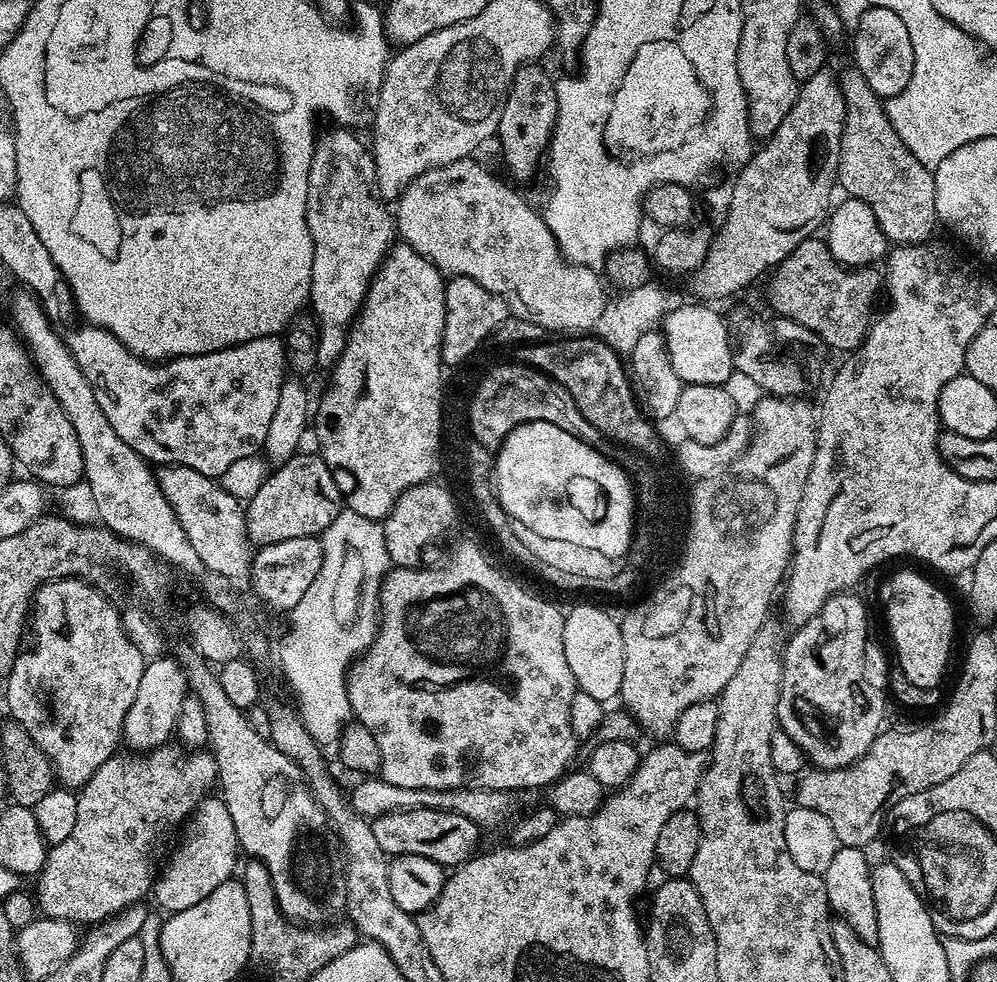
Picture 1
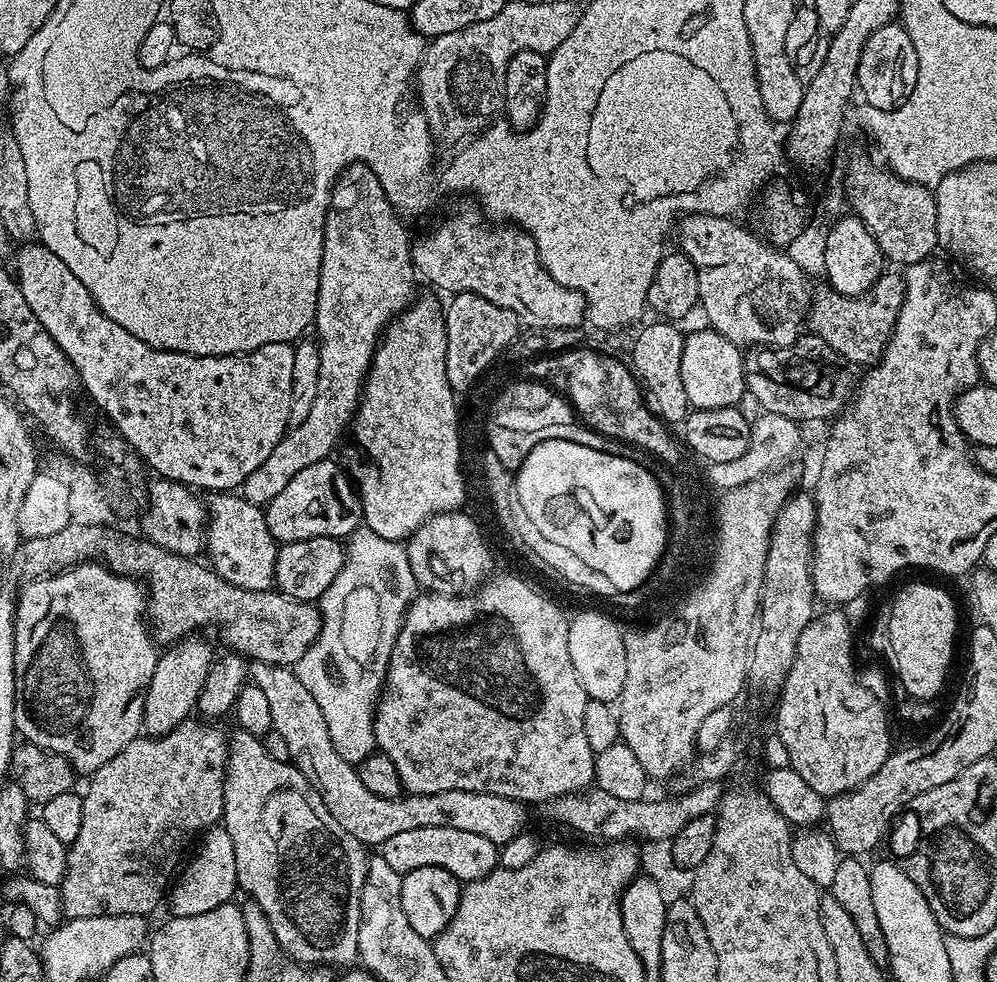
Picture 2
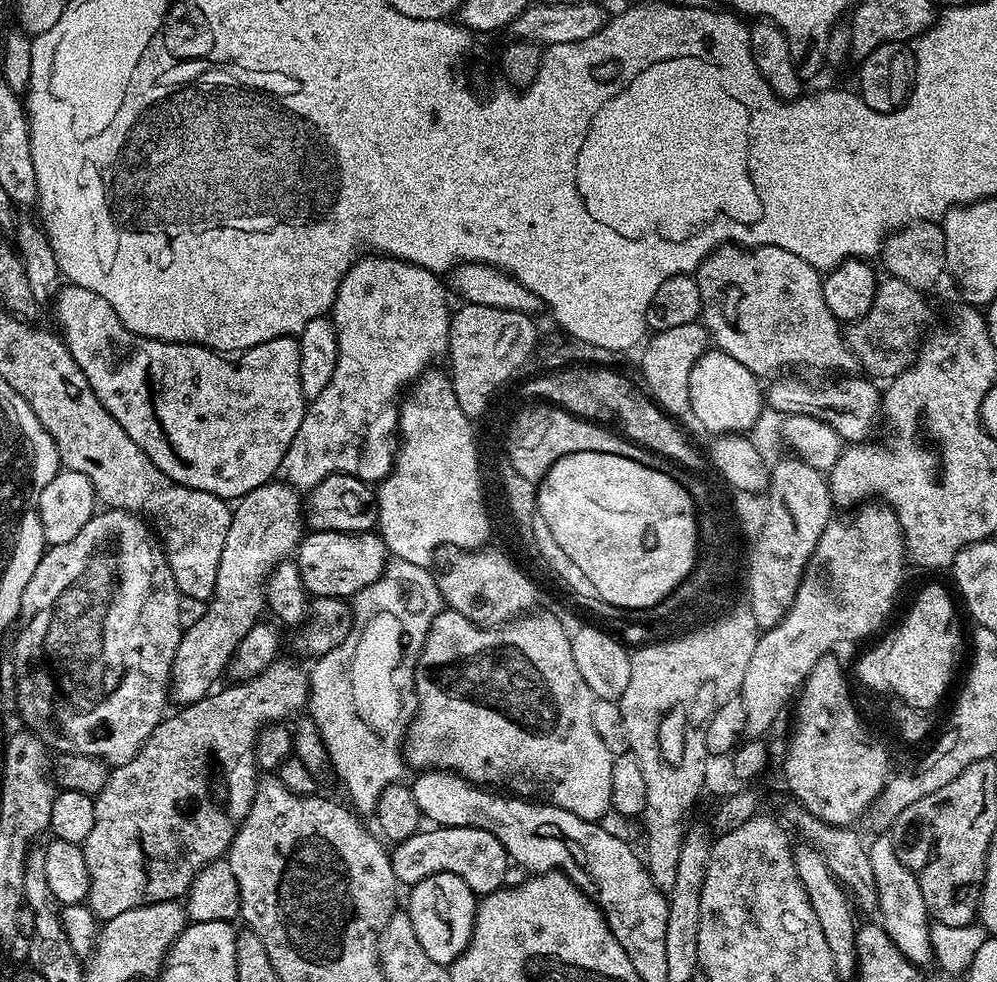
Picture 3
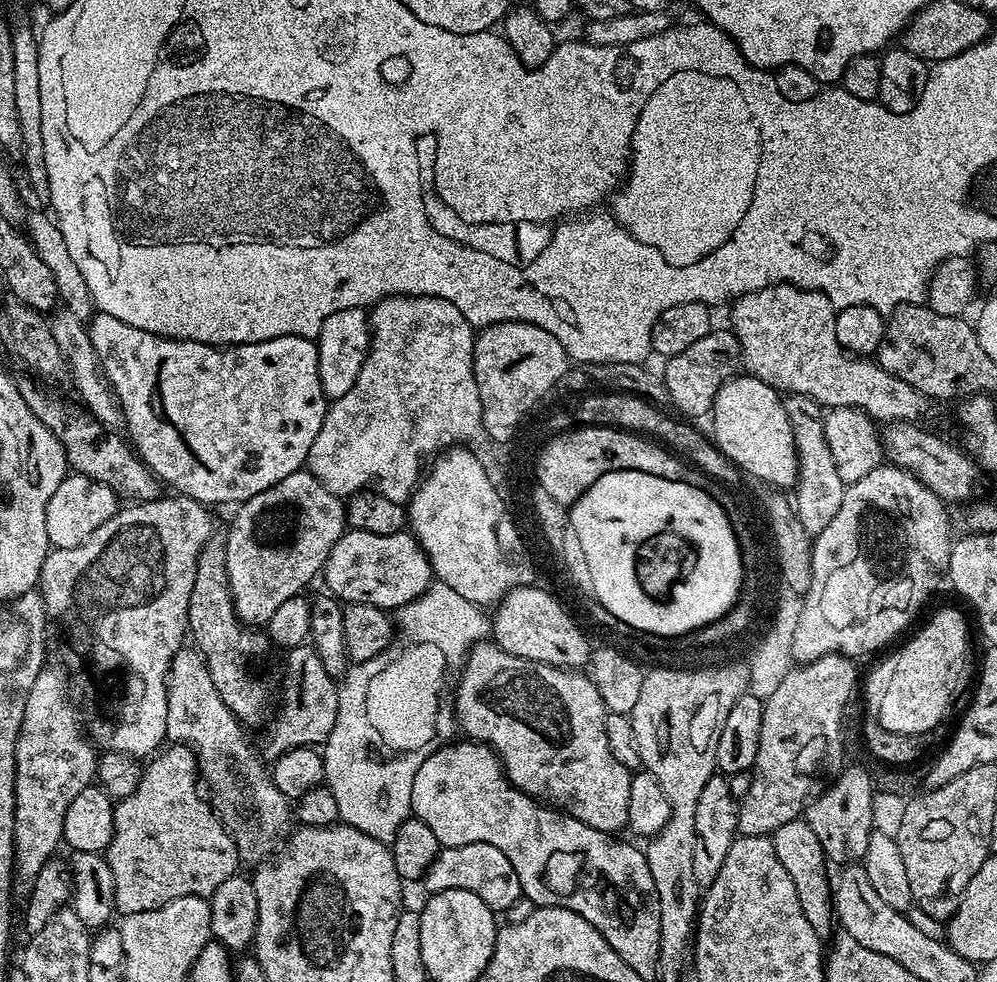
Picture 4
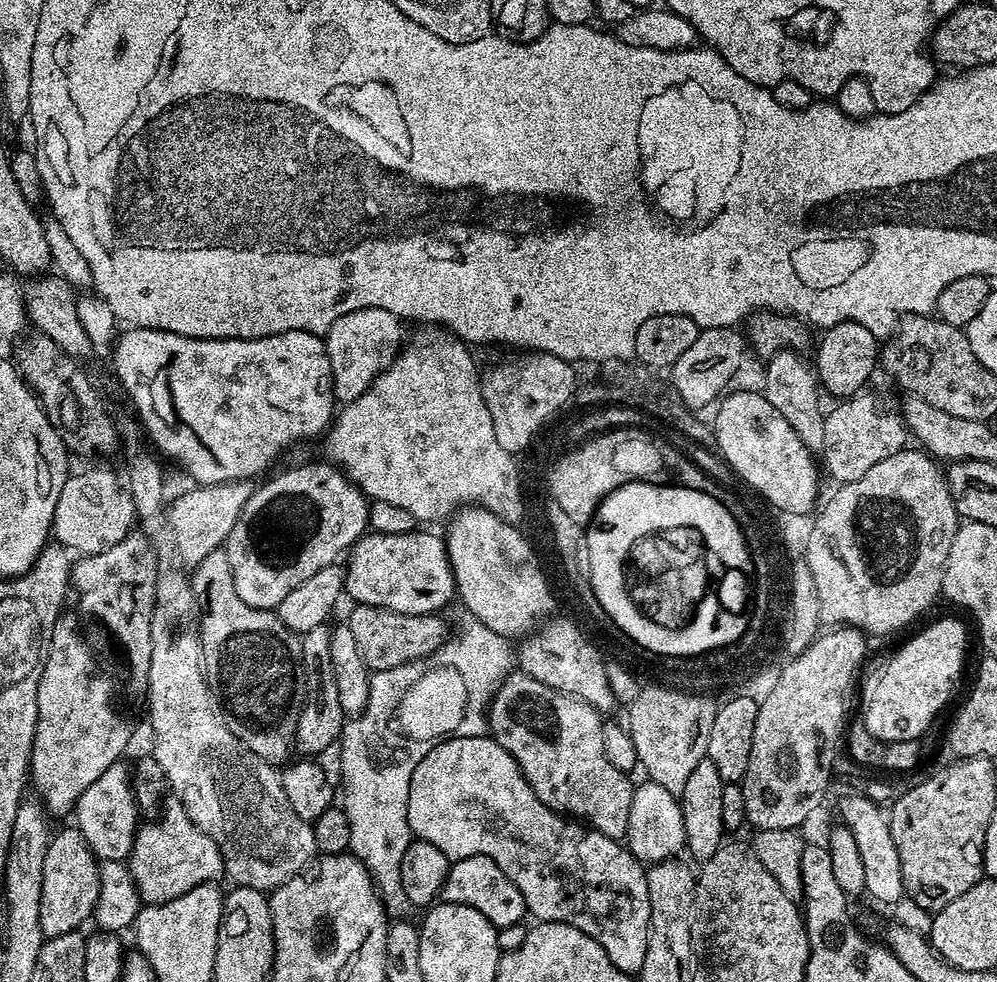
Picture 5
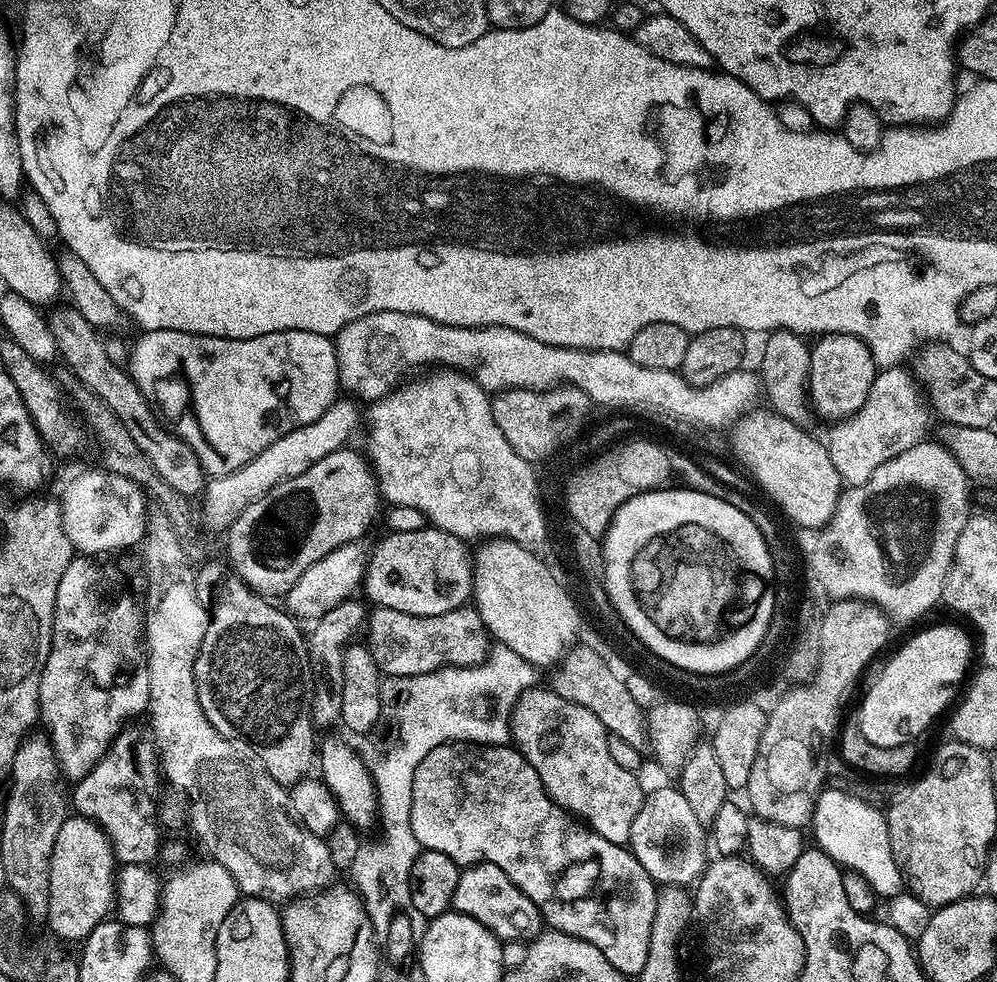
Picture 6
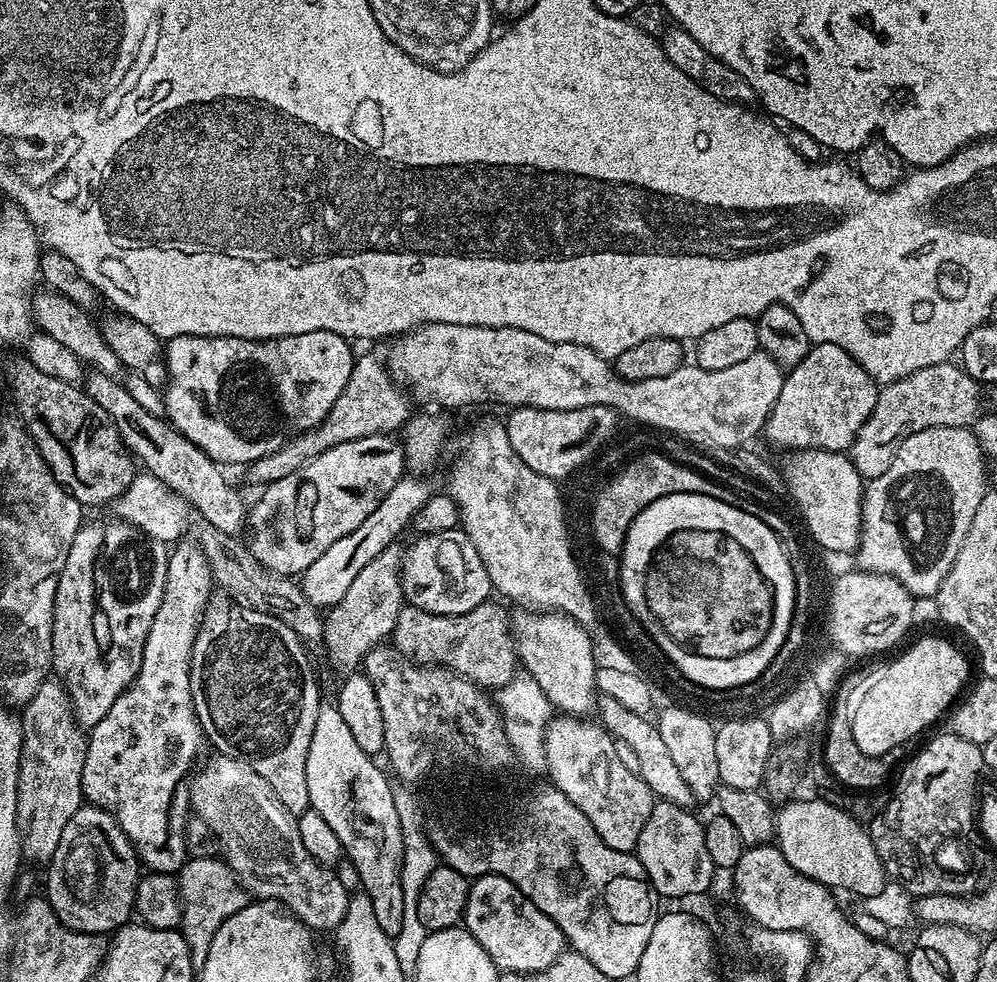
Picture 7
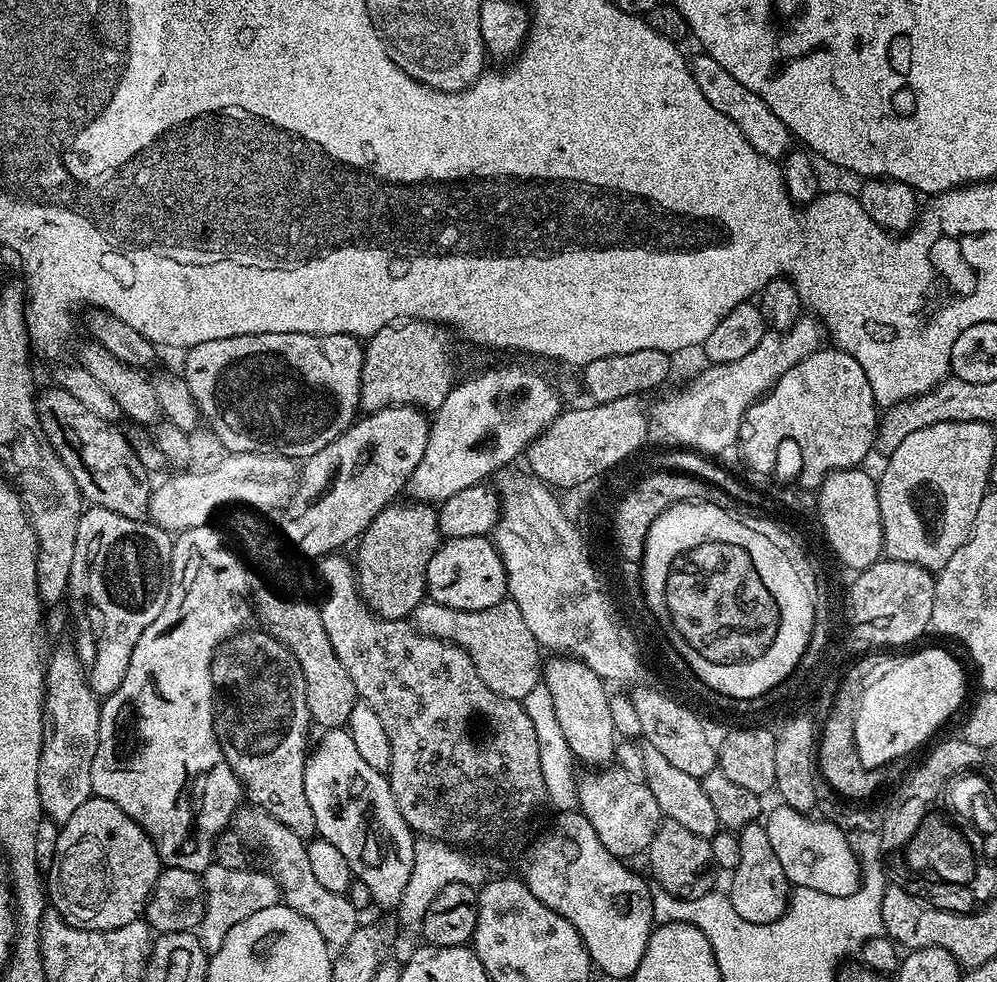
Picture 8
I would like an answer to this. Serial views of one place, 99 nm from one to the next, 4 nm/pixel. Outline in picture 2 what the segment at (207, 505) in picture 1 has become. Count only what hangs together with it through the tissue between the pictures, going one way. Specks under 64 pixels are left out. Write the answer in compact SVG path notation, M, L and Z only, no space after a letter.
M216 490L206 500L207 507L207 537L206 555L208 554L210 567L217 576L221 576L228 584L233 584L246 590L269 590L276 583L276 553L278 542L270 534L266 526L264 508L258 504L251 504L243 495L233 494L228 490Z

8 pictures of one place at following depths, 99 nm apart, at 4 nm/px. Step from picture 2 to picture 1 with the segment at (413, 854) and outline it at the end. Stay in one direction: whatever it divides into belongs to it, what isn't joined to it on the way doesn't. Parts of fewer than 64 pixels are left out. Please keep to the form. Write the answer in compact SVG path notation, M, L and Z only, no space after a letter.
M415 808L392 812L389 816L378 816L371 821L371 826L374 838L378 838L378 846L382 846L388 857L418 854L445 866L459 866L465 860L471 860L482 835L480 825L470 822L470 818L433 808Z

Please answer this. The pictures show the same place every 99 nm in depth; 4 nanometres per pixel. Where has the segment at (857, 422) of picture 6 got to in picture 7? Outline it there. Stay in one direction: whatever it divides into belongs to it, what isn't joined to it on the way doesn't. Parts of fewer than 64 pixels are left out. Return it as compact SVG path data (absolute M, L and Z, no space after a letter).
M956 362L926 366L926 370L914 370L914 374L906 378L883 385L877 391L870 418L866 418L862 430L858 430L850 449L850 458L858 474L865 481L886 474L890 462L894 462L894 454L898 454L898 446L902 446L910 434L918 434L918 430L975 425L980 416L980 388L981 381L975 380Z

